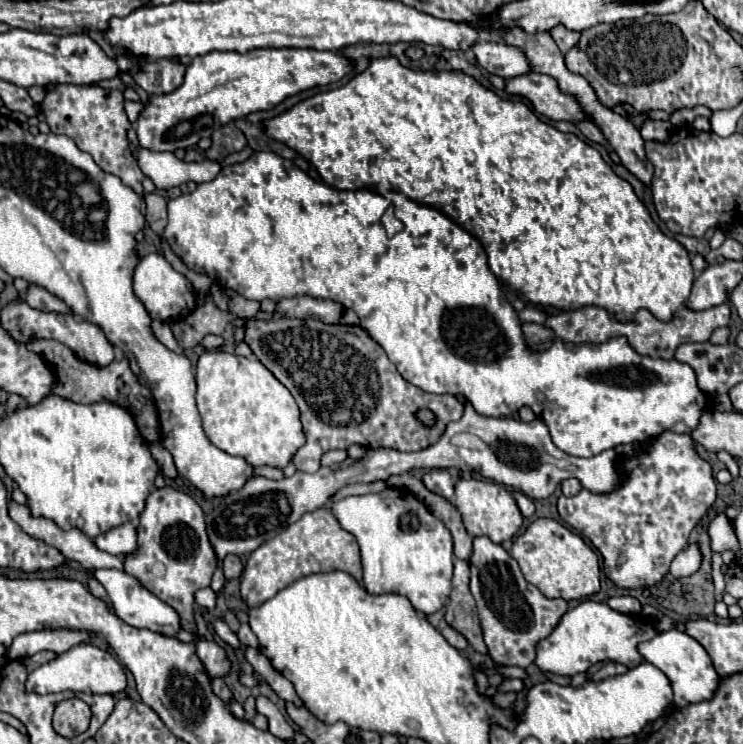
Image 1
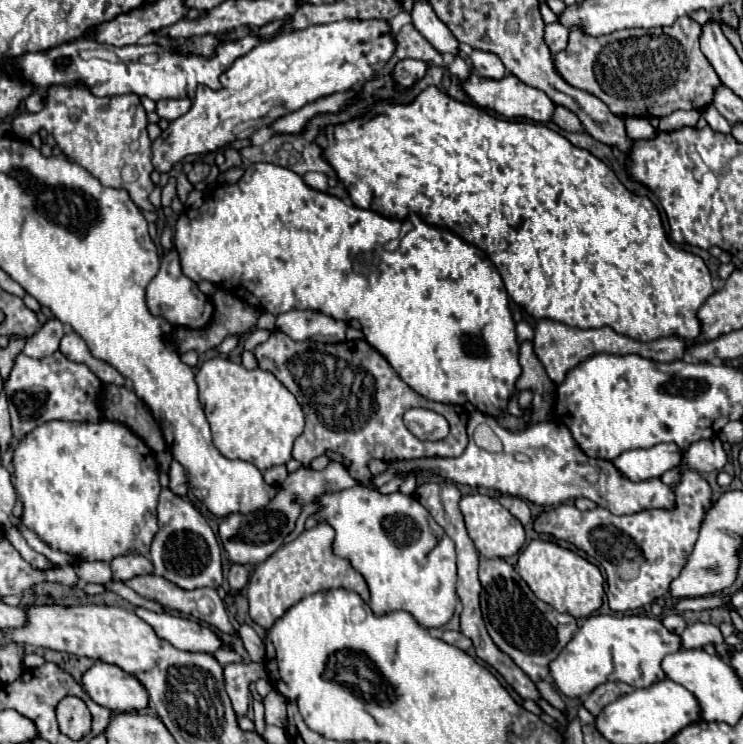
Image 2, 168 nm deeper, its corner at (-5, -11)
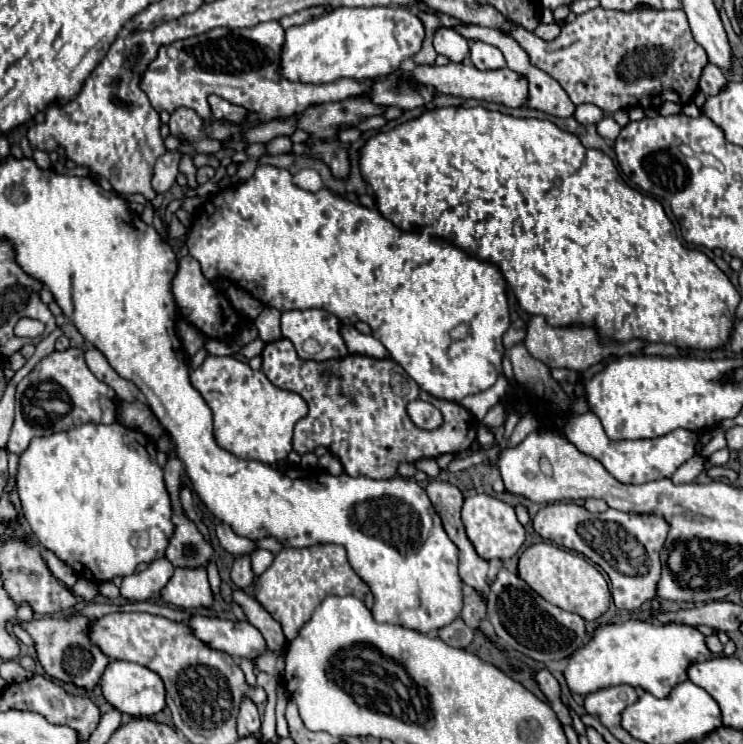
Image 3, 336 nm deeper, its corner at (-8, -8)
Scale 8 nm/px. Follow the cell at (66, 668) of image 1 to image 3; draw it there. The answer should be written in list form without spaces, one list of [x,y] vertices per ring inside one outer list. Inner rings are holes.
[[[113,661],[107,665],[103,679],[101,679],[101,689],[105,699],[119,709],[121,713],[127,713],[131,717],[151,717],[159,711],[165,709],[165,685],[157,673],[151,669],[129,663],[129,661]]]

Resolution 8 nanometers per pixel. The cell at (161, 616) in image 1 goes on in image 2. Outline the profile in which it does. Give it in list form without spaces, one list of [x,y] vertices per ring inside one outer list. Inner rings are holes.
[[[136,608],[134,610],[138,618],[148,622],[158,638],[164,638],[178,650],[188,650],[188,652],[214,652],[220,648],[220,640],[216,634],[190,618],[182,618],[178,614],[170,612],[150,612],[146,608]]]

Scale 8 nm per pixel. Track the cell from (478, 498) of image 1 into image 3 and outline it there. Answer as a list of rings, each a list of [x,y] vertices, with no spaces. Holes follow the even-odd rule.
[[[473,495],[469,499],[465,499],[463,509],[461,509],[461,519],[467,531],[469,541],[473,543],[477,555],[481,559],[511,559],[523,545],[525,541],[525,529],[523,525],[517,521],[515,509],[491,495]]]

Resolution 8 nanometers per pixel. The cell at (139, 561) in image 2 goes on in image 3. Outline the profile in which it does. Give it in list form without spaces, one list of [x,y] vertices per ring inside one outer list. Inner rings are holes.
[[[157,559],[145,571],[123,577],[121,595],[127,601],[149,601],[161,593],[173,577],[173,571],[175,567],[167,559]]]

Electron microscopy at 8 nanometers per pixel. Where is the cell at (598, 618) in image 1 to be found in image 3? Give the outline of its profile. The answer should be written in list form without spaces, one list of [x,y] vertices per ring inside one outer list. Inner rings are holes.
[[[625,621],[623,625],[605,625],[599,627],[591,641],[587,641],[583,647],[579,647],[565,667],[563,675],[573,693],[589,695],[597,689],[613,687],[613,685],[633,685],[641,687],[643,691],[655,695],[655,697],[669,697],[673,685],[679,685],[687,681],[687,667],[693,665],[693,661],[707,661],[711,657],[711,651],[705,645],[705,635],[699,633],[695,627],[687,625],[655,625],[647,621]]]

